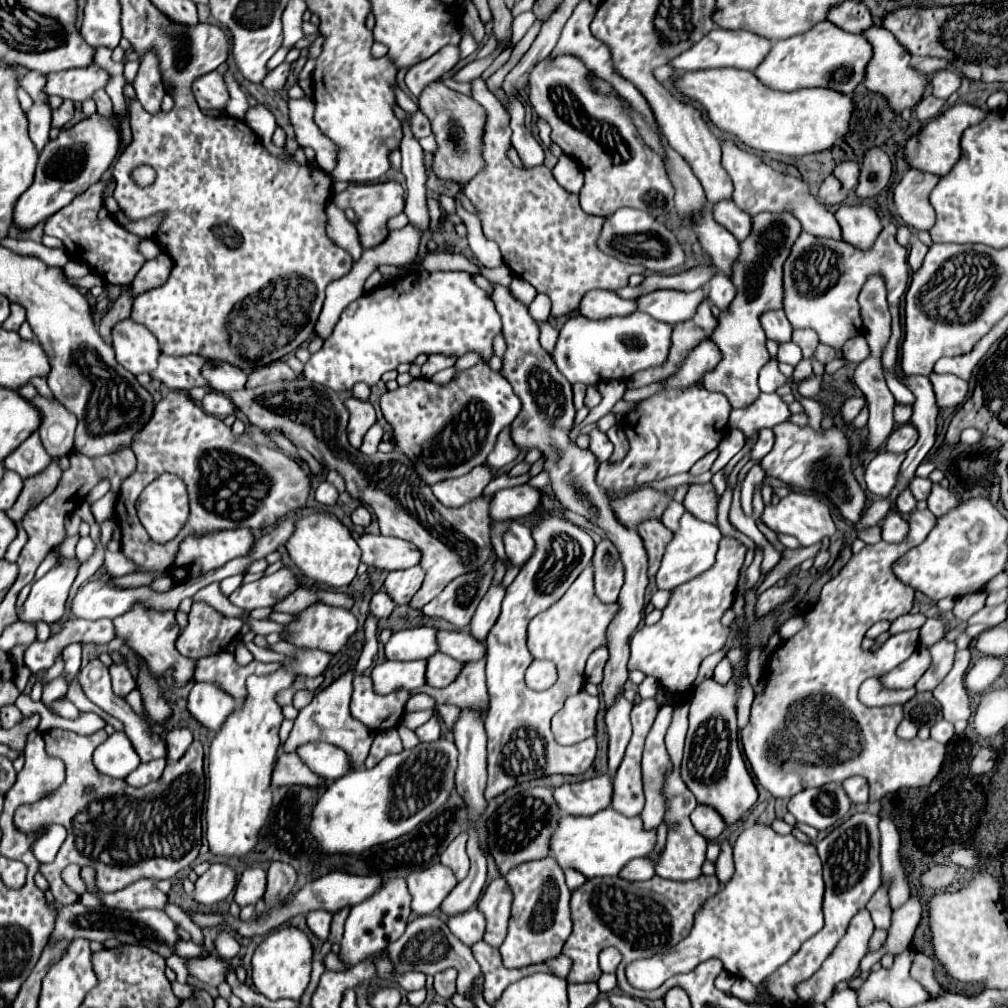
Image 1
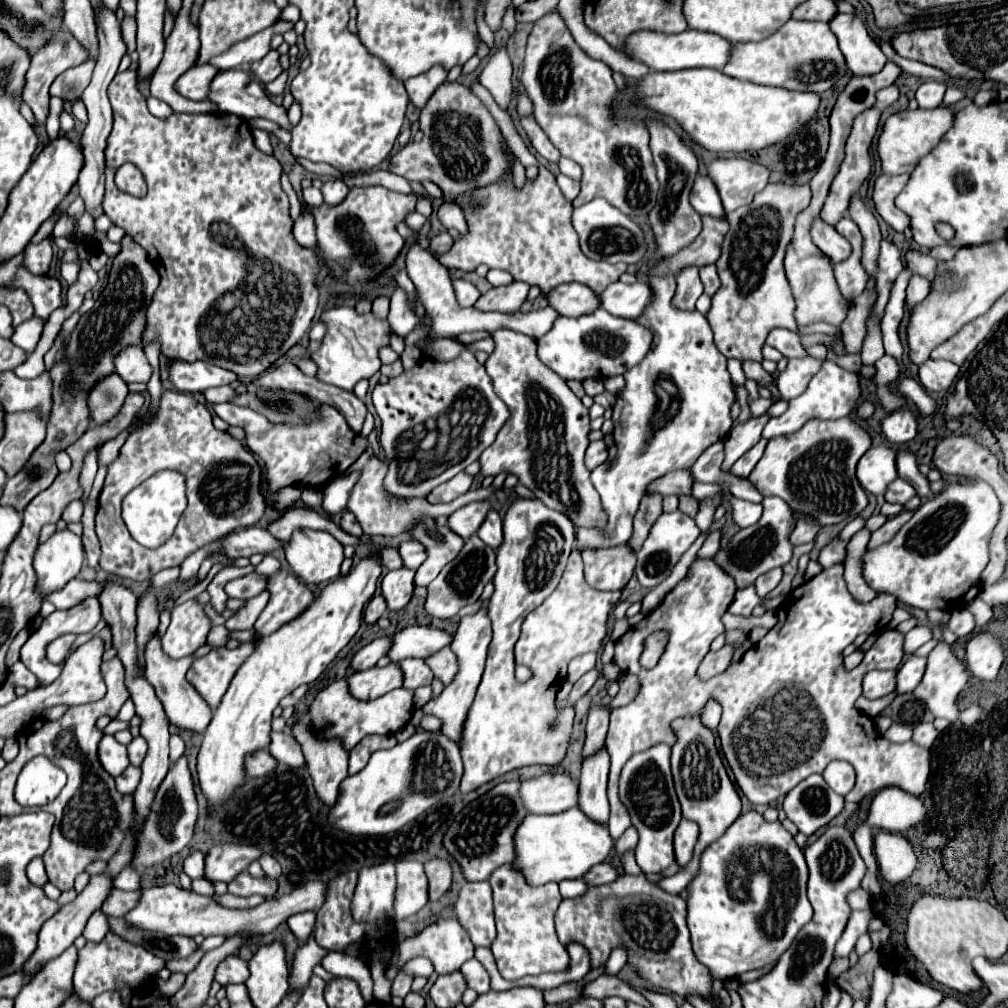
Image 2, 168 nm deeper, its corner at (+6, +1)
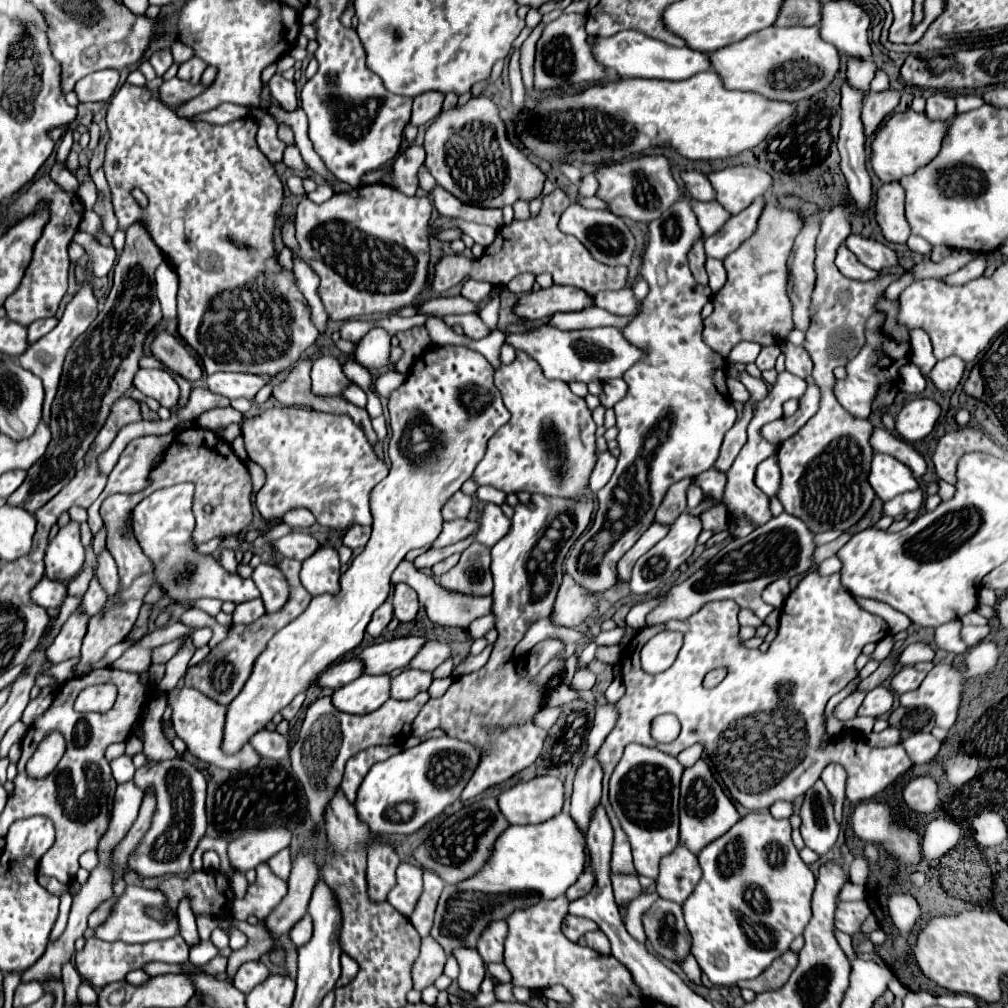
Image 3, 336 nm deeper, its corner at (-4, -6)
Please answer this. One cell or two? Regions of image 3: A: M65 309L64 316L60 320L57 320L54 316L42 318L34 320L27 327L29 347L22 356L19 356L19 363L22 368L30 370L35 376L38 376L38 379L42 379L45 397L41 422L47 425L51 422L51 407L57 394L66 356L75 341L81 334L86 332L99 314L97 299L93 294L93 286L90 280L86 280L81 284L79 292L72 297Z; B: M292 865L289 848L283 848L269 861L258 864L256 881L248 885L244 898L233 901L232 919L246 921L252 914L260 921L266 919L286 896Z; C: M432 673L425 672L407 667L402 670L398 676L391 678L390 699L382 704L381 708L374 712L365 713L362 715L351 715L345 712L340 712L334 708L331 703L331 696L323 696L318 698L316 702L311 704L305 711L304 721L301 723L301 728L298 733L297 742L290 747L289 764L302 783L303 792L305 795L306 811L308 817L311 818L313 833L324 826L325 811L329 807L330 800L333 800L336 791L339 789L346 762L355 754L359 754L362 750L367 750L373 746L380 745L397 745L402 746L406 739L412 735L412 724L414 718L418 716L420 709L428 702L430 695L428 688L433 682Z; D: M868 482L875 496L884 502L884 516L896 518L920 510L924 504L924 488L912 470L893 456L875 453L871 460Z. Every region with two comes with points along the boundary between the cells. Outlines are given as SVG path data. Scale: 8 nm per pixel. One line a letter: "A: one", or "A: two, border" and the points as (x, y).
A: two, border (59, 320), (53, 328), (29, 345)
B: two, border (268, 861), (269, 867), (281, 879), (286, 881)
C: two, border (426, 691), (419, 691), (409, 699), (390, 699)
D: two, border (920, 486), (896, 495), (884, 502)

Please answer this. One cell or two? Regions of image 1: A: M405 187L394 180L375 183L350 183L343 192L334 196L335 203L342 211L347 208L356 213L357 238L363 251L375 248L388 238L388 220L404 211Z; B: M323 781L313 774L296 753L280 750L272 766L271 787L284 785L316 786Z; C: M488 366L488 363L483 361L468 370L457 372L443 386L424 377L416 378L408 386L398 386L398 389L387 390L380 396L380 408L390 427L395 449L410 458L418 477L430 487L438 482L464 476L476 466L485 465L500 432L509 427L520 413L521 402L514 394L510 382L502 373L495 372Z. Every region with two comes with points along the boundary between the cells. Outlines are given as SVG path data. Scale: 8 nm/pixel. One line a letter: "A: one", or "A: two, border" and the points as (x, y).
A: one
B: one
C: one

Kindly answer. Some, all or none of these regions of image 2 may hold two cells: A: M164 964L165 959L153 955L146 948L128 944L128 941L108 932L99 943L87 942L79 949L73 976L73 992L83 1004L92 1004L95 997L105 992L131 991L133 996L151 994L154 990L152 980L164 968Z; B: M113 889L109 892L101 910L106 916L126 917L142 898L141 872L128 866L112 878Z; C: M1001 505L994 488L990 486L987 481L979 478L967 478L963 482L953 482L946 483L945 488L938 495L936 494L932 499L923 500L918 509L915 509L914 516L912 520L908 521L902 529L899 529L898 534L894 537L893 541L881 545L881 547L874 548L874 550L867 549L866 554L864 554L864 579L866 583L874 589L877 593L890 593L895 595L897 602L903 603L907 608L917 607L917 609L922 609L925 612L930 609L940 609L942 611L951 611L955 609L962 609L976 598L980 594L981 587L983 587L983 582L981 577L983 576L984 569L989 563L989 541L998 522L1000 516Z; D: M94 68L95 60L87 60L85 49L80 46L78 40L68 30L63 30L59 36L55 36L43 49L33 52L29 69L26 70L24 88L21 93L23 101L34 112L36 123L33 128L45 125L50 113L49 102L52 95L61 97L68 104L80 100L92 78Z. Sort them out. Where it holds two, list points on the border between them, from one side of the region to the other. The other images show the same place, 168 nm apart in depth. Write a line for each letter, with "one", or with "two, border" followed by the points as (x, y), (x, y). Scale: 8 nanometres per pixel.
A: one
B: two, border (113, 888), (127, 890), (140, 890)
C: one
D: two, border (86, 60), (69, 66), (64, 70), (51, 83), (48, 89), (50, 96)

